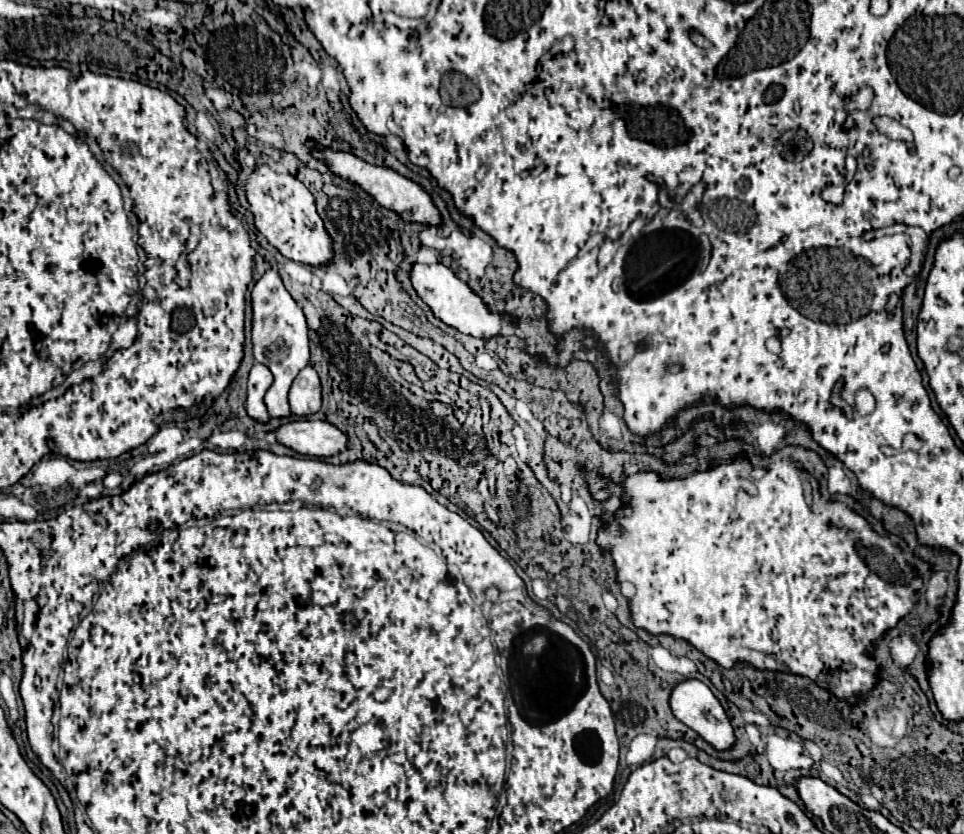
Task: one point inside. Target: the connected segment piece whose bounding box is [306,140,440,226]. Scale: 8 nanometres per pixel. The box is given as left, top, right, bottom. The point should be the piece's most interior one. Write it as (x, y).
(392, 191)

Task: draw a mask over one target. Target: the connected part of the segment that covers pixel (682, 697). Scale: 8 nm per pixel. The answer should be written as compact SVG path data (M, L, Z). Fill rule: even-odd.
M690 678L690 680L684 680L684 682L678 682L674 688L672 688L672 694L670 694L670 708L672 708L672 714L684 722L688 728L692 728L694 732L698 732L706 742L710 742L714 748L718 750L726 750L728 746L734 744L734 730L732 730L732 724L722 708L722 704L716 700L716 696L710 692L710 688L696 680L696 678Z

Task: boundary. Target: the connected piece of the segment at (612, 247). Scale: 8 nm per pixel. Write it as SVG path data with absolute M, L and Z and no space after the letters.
M622 234L621 238L619 240L608 240L606 241L606 244L604 244L598 254L598 263L601 267L606 266L609 264L615 252L618 250L618 248L624 244L624 234Z

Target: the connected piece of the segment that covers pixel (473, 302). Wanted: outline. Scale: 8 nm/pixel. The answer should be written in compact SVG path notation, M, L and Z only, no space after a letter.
M416 262L410 270L410 282L416 290L416 294L430 306L436 318L440 318L444 324L454 326L456 330L476 336L476 338L492 338L498 336L504 326L516 328L516 322L508 314L494 314L488 310L488 306L476 296L466 282L462 282L450 268L446 268L440 262L434 264L420 264Z

